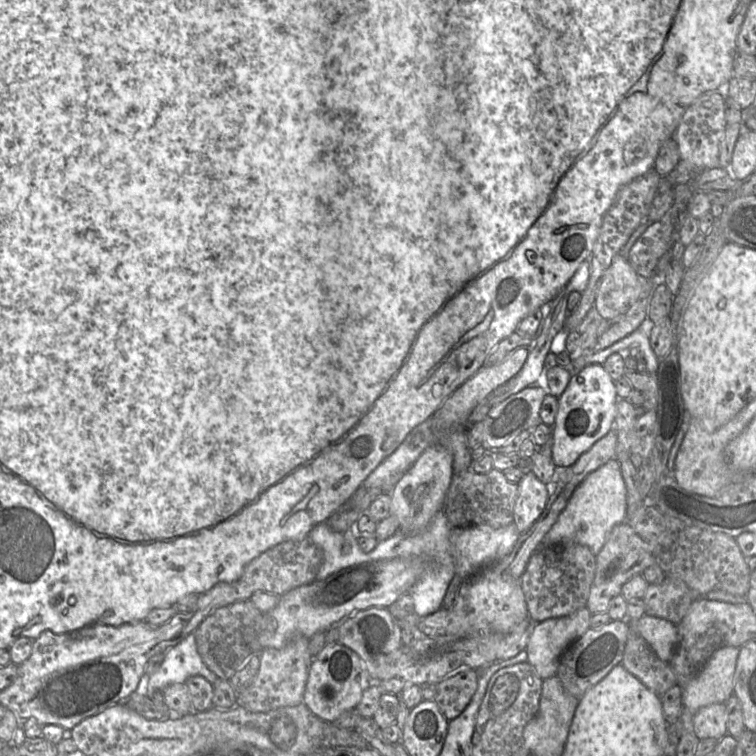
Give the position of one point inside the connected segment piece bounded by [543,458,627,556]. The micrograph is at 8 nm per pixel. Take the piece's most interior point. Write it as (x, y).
(598, 504)

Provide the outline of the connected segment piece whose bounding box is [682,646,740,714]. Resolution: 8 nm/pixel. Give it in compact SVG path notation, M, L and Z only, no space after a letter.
M722 647L682 688L683 708L695 714L700 708L725 701L734 694L734 674L740 648Z

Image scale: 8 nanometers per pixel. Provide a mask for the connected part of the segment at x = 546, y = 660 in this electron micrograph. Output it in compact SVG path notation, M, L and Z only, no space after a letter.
M582 607L569 615L535 624L525 651L527 662L542 680L556 675L562 652L590 628L591 615Z

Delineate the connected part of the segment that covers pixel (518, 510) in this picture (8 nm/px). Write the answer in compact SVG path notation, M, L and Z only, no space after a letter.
M530 472L516 487L513 523L519 532L527 531L543 512L548 501L547 485Z

